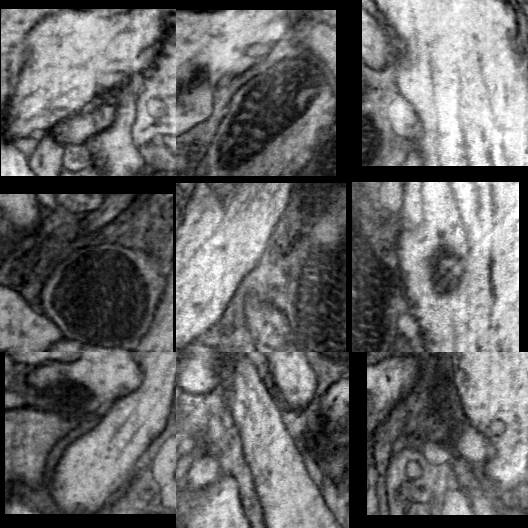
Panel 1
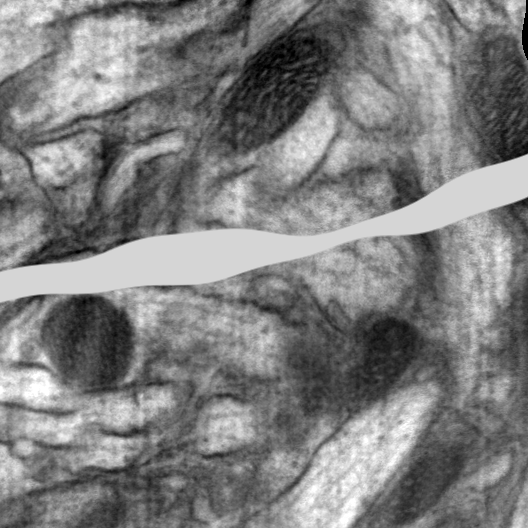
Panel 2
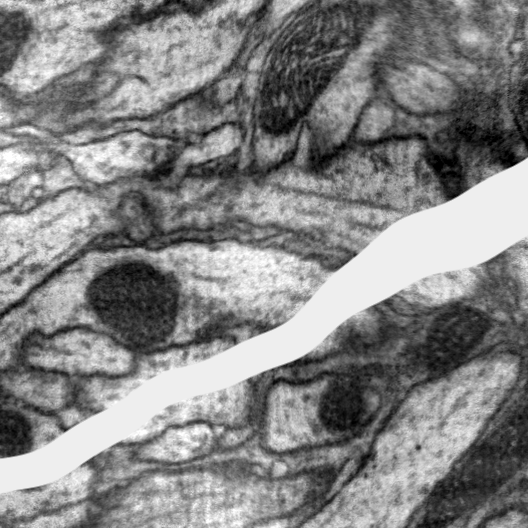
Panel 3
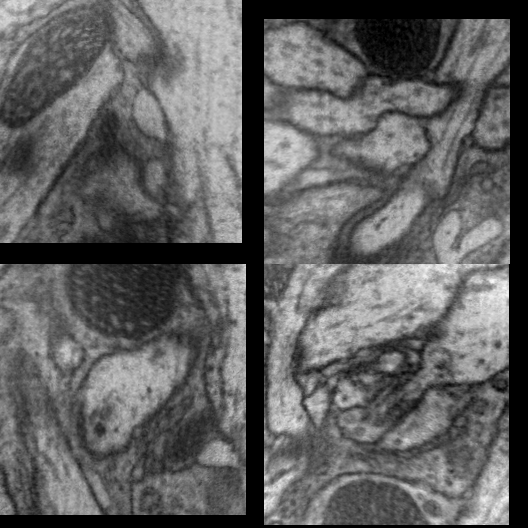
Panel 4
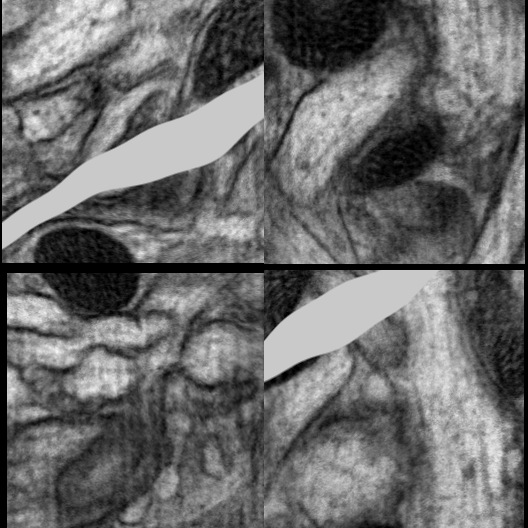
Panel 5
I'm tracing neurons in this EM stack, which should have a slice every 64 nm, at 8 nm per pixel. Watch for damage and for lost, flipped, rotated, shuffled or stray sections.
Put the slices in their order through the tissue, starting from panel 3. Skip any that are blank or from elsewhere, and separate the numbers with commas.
3, 2, 5, 4, 1

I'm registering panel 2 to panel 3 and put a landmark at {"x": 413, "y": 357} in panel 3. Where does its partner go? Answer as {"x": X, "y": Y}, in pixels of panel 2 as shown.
{"x": 355, "y": 380}

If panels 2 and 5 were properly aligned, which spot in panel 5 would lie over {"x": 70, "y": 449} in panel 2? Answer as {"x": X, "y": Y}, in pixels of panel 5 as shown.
{"x": 78, "y": 373}

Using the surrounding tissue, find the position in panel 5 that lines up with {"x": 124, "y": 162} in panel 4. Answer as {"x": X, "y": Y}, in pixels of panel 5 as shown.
{"x": 347, "y": 442}

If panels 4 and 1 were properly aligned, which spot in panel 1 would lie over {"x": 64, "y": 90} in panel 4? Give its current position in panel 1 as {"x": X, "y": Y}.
{"x": 283, "y": 128}

